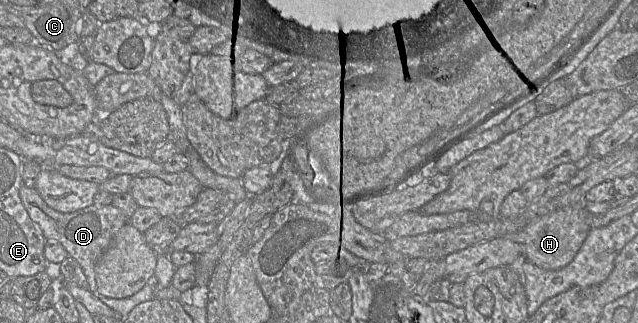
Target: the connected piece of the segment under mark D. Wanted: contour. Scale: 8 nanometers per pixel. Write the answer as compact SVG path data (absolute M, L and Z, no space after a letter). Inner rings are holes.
M24 184L20 187L19 196L29 217L40 227L44 237L55 239L63 245L68 254L81 265L88 281L88 289L92 293L98 292L95 265L116 233L129 223L130 218L112 204L92 204L74 212L62 213L50 208L35 188L28 188Z

